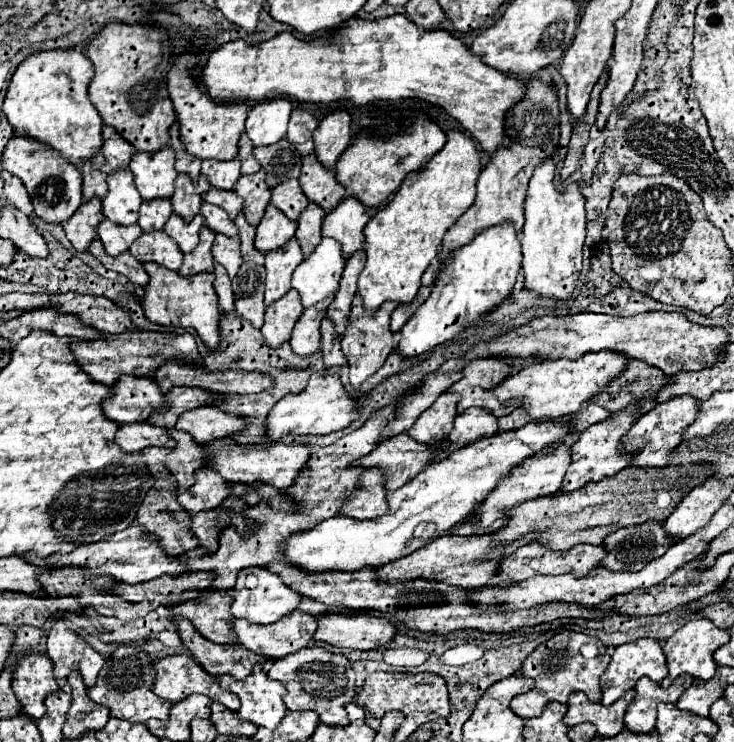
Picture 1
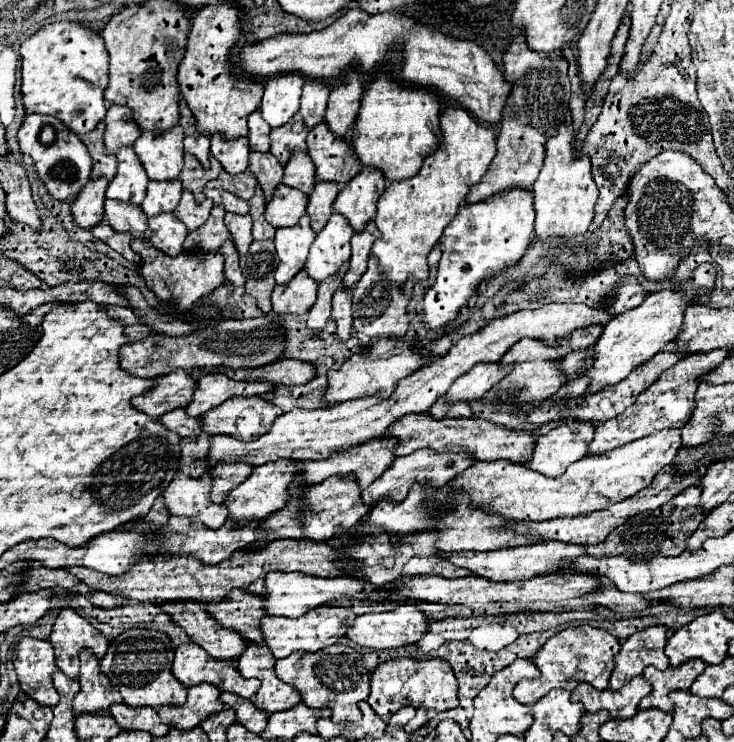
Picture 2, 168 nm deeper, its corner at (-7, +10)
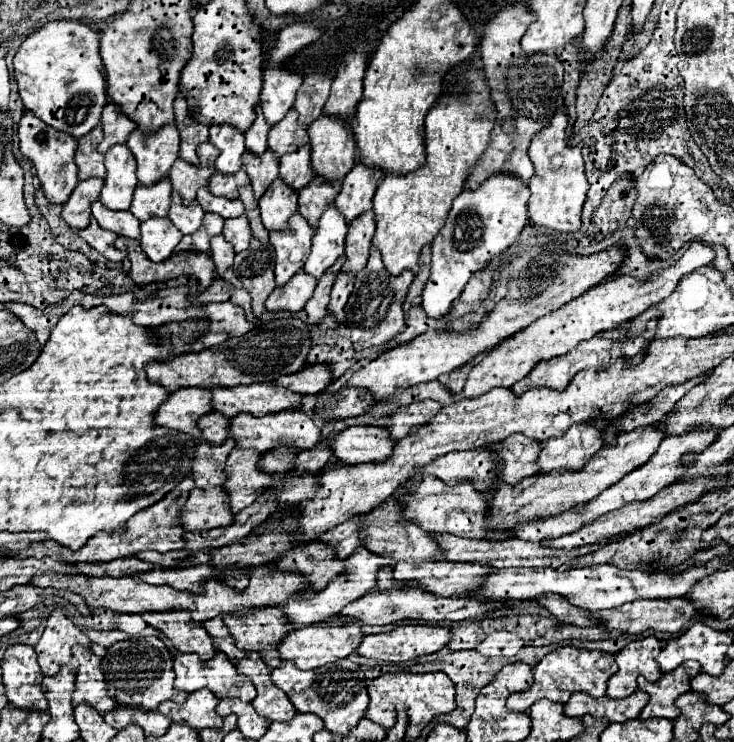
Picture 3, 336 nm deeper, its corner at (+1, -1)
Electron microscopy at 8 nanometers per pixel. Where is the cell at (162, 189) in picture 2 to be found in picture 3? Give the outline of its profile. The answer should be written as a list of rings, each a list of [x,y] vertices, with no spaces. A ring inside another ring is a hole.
[[[162,179],[150,187],[138,185],[134,191],[130,211],[140,219],[146,221],[150,217],[168,217],[172,199],[172,185],[170,179]]]

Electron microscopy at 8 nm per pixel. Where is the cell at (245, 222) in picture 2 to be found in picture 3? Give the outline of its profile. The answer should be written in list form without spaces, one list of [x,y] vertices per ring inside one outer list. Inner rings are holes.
[[[244,215],[242,217],[236,217],[236,219],[226,219],[226,225],[224,225],[222,235],[224,235],[224,239],[228,243],[234,245],[234,251],[236,253],[246,251],[250,247],[250,239],[252,239],[248,219]]]

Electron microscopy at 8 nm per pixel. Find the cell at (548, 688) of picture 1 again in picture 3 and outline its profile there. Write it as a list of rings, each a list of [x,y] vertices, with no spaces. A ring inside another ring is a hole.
[[[572,645],[558,647],[556,651],[542,657],[538,665],[534,665],[534,683],[524,693],[514,693],[508,697],[506,707],[510,711],[526,713],[538,699],[550,699],[558,703],[566,703],[572,693],[584,691],[592,697],[602,697],[606,693],[606,681],[616,673],[616,661],[612,653],[606,651],[586,651]]]

